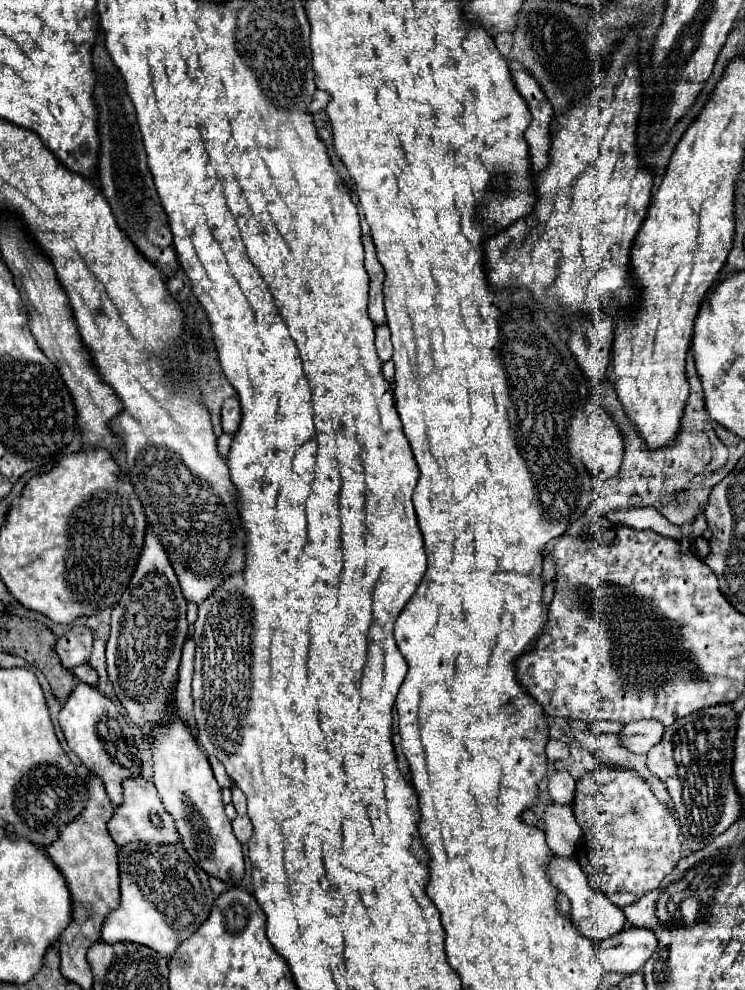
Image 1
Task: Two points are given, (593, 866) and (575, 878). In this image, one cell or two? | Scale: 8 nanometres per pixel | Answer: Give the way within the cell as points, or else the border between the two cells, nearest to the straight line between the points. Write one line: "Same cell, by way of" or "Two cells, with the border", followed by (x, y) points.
Two cells, with the border (574, 856), (579, 860), (579, 863), (581, 864), (583, 871), (586, 873), (587, 879), (589, 879), (591, 883)

